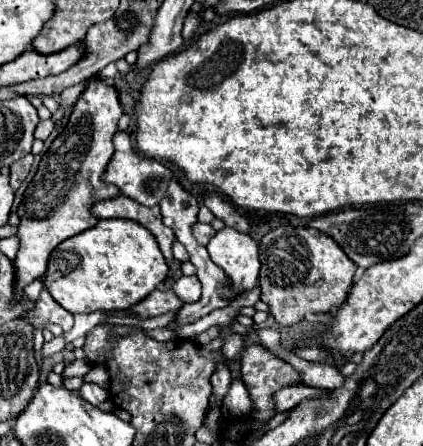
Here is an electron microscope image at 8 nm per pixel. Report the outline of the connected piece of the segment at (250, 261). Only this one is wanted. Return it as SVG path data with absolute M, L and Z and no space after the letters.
M224 227L214 235L214 239L208 243L206 249L212 261L226 271L232 285L240 293L258 283L258 271L260 271L258 241L254 241L248 233Z

